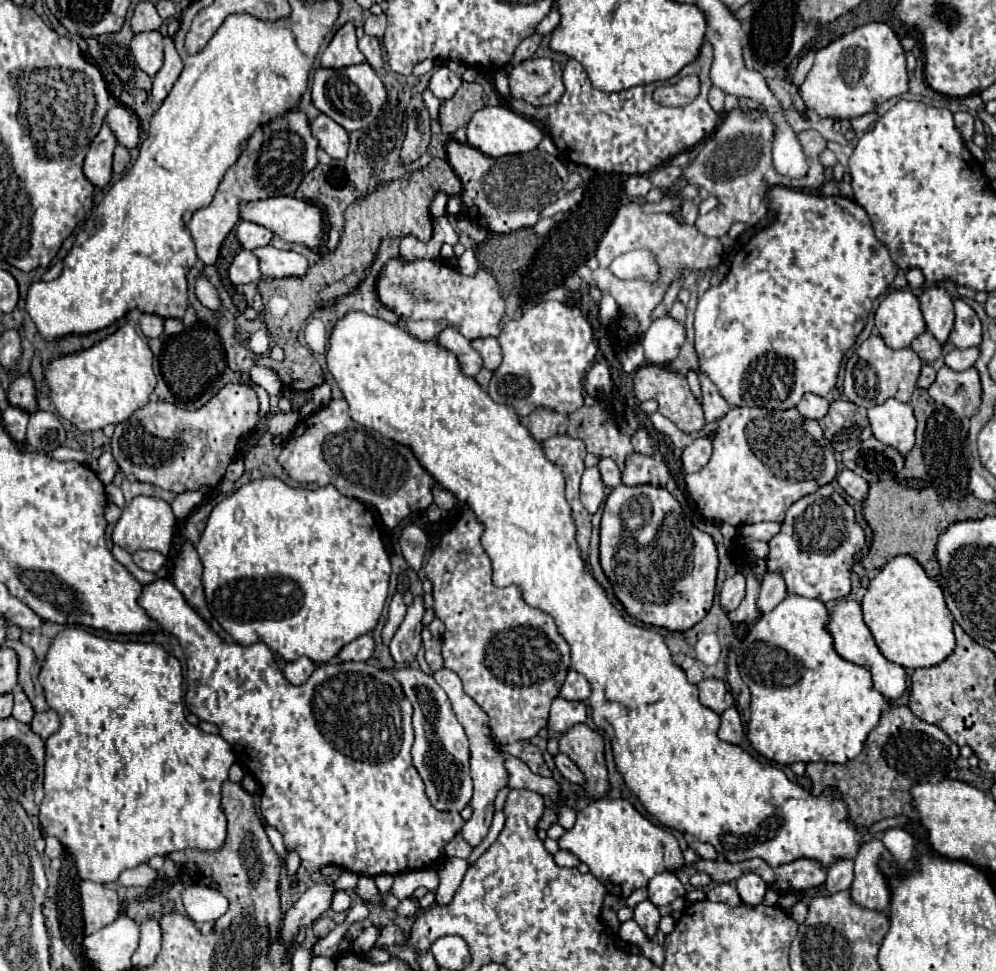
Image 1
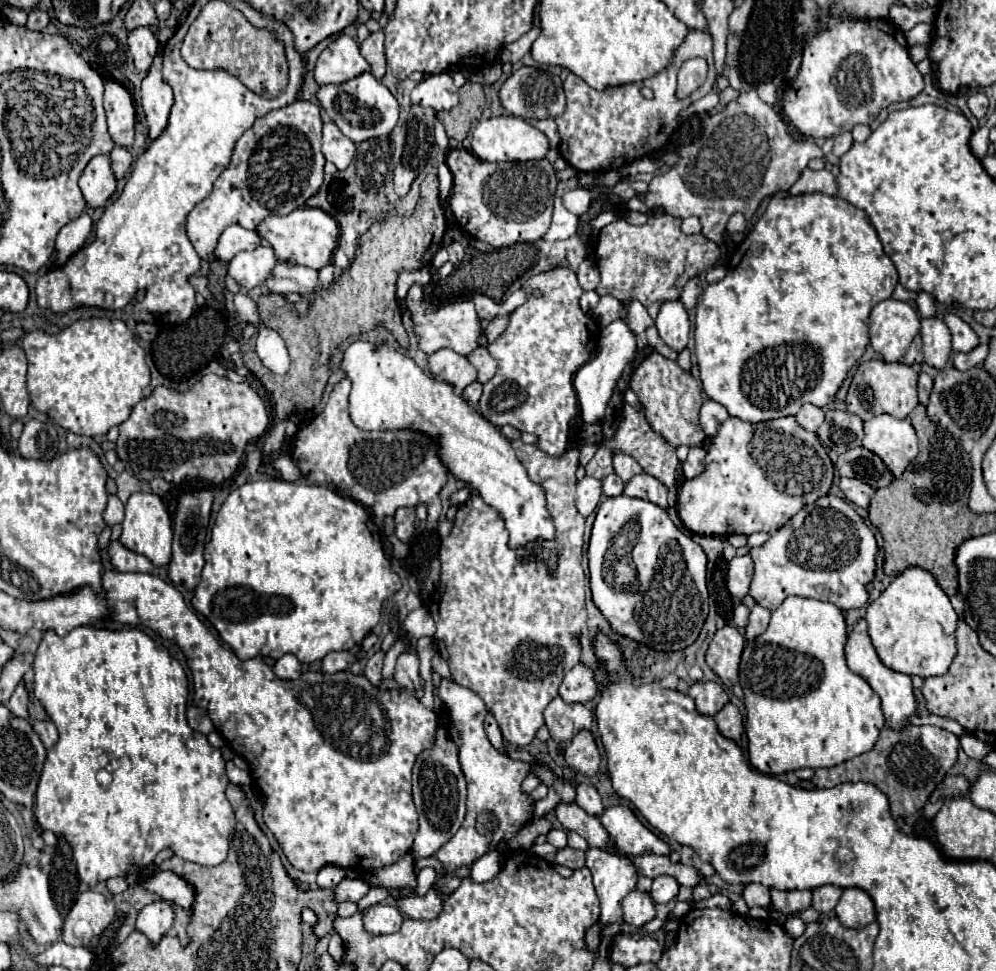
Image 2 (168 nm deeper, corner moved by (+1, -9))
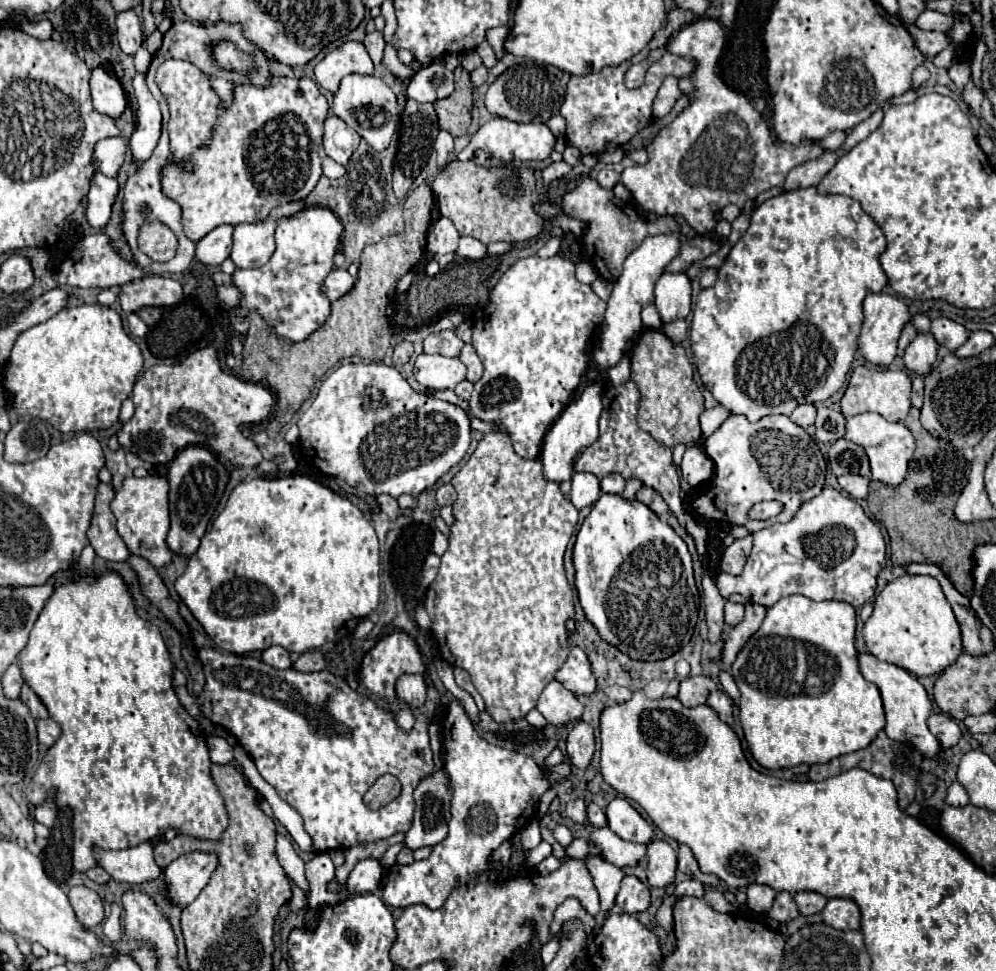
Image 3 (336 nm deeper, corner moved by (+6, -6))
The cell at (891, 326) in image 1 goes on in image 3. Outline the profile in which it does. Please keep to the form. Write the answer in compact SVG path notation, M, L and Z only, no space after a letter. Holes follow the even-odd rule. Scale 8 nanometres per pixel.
M884 292L868 294L864 300L864 324L862 324L860 342L858 342L864 358L876 366L888 366L896 356L896 344L898 344L900 332L908 322L910 322L910 312L902 300Z

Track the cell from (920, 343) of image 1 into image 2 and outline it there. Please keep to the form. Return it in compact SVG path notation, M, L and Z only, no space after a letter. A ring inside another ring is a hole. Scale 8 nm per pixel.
M919 335L911 341L911 345L909 345L909 349L907 349L907 353L905 353L903 361L905 361L907 365L923 363L923 353L921 353L921 337L919 337Z

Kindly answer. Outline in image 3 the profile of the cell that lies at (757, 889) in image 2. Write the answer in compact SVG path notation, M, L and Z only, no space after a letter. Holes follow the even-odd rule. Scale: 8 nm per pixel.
M750 884L748 886L748 892L746 892L746 904L750 910L758 912L758 914L764 914L770 906L772 906L772 900L776 896L776 892L770 888L770 886L762 886L762 884Z

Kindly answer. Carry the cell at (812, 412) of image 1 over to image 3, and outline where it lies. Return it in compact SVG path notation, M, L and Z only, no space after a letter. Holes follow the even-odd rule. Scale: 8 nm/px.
M800 404L792 414L790 414L790 420L802 428L814 424L816 420L816 408L814 404Z

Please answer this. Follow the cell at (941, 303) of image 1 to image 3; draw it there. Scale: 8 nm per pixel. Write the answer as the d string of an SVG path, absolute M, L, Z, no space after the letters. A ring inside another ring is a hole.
M920 332L902 356L904 366L916 374L928 374L934 368L936 358L938 358L938 342L930 332L928 334Z

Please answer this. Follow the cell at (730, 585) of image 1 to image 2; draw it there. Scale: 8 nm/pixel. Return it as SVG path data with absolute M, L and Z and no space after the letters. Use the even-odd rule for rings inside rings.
M749 553L731 559L729 571L727 571L727 589L735 601L747 595L751 575L753 575L753 559Z

